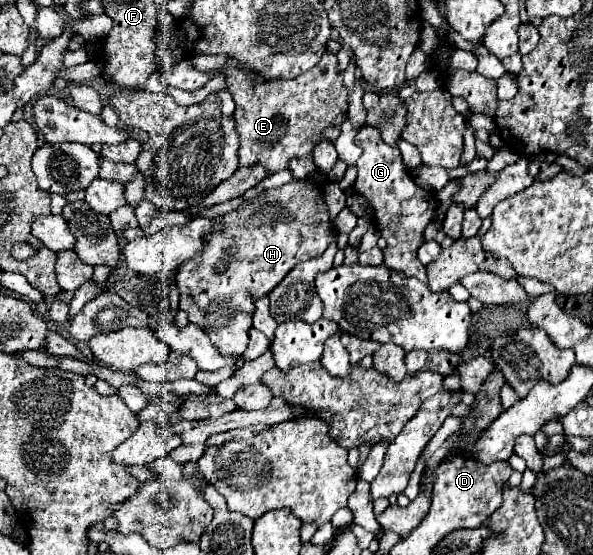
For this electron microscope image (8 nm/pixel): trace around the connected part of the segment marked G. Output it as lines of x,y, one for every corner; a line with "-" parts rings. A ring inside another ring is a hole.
365,125
359,129
355,143
363,149
363,155
357,159
357,179
353,189
367,201
373,211
373,219
379,235
387,241
385,247
385,265
405,273
407,277
421,279
427,283
427,271
417,259
417,249
425,243
423,229
433,221
437,199
435,193
429,193
411,177
411,171
403,165
401,151
381,139
381,131
377,127

